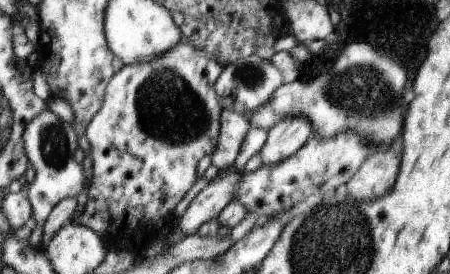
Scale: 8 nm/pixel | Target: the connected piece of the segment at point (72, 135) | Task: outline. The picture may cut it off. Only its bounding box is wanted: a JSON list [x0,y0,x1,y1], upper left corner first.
[22,105,88,241]

